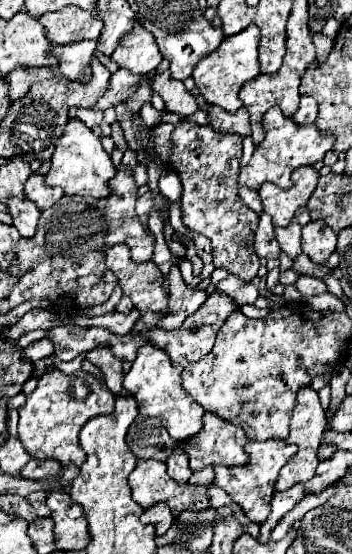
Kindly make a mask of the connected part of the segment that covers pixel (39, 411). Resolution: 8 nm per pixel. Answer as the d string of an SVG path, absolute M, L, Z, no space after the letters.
M81 369L71 375L49 371L41 375L37 389L27 395L25 407L19 409L19 441L35 459L55 459L63 467L69 463L79 467L85 461L85 453L79 447L81 427L97 415L109 415L113 405L115 395L95 375L89 375Z

